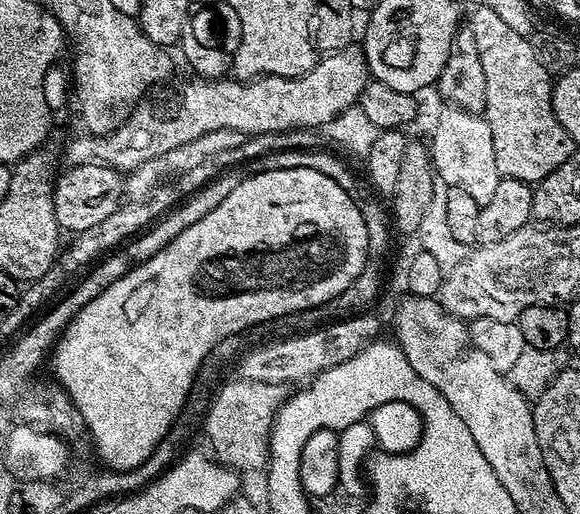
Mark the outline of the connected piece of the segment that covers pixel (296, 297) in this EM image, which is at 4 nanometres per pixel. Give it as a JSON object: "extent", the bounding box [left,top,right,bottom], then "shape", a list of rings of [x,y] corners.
{"extent":[48,166,366,472],"shape":[[[297,166],[298,168],[270,168],[267,172],[260,172],[256,176],[252,176],[249,179],[241,179],[241,182],[236,186],[236,190],[232,190],[232,194],[221,202],[220,206],[216,206],[210,214],[204,214],[204,218],[200,221],[194,222],[192,226],[188,226],[179,237],[171,242],[170,245],[164,246],[154,257],[148,258],[142,264],[133,265],[123,277],[119,278],[118,281],[112,282],[110,286],[98,297],[92,299],[92,302],[88,302],[86,306],[78,314],[72,317],[71,321],[68,322],[66,328],[63,330],[62,335],[54,343],[53,351],[50,352],[48,357],[49,367],[54,367],[53,379],[58,382],[59,386],[67,392],[70,396],[71,401],[75,404],[77,410],[82,415],[83,422],[85,424],[85,431],[88,433],[88,440],[94,443],[94,448],[98,451],[98,456],[103,460],[101,462],[107,469],[114,469],[120,472],[130,472],[134,468],[140,467],[145,460],[156,450],[156,446],[162,439],[164,439],[170,432],[170,428],[174,424],[174,420],[180,414],[182,408],[186,404],[186,398],[190,394],[190,387],[194,385],[194,376],[198,373],[198,368],[204,362],[204,358],[210,353],[210,351],[219,344],[224,338],[234,336],[238,332],[244,332],[249,330],[253,324],[263,324],[269,320],[275,320],[280,318],[284,314],[292,314],[293,312],[303,312],[305,308],[314,308],[319,298],[325,298],[326,296],[334,296],[334,292],[338,288],[342,288],[342,284],[345,279],[350,279],[351,274],[358,272],[360,266],[360,257],[366,253],[366,227],[360,222],[360,217],[357,216],[357,211],[350,205],[349,200],[345,200],[342,196],[342,192],[337,192],[334,189],[332,178],[328,178],[328,174],[320,174],[320,170],[308,170],[305,166]]]}

